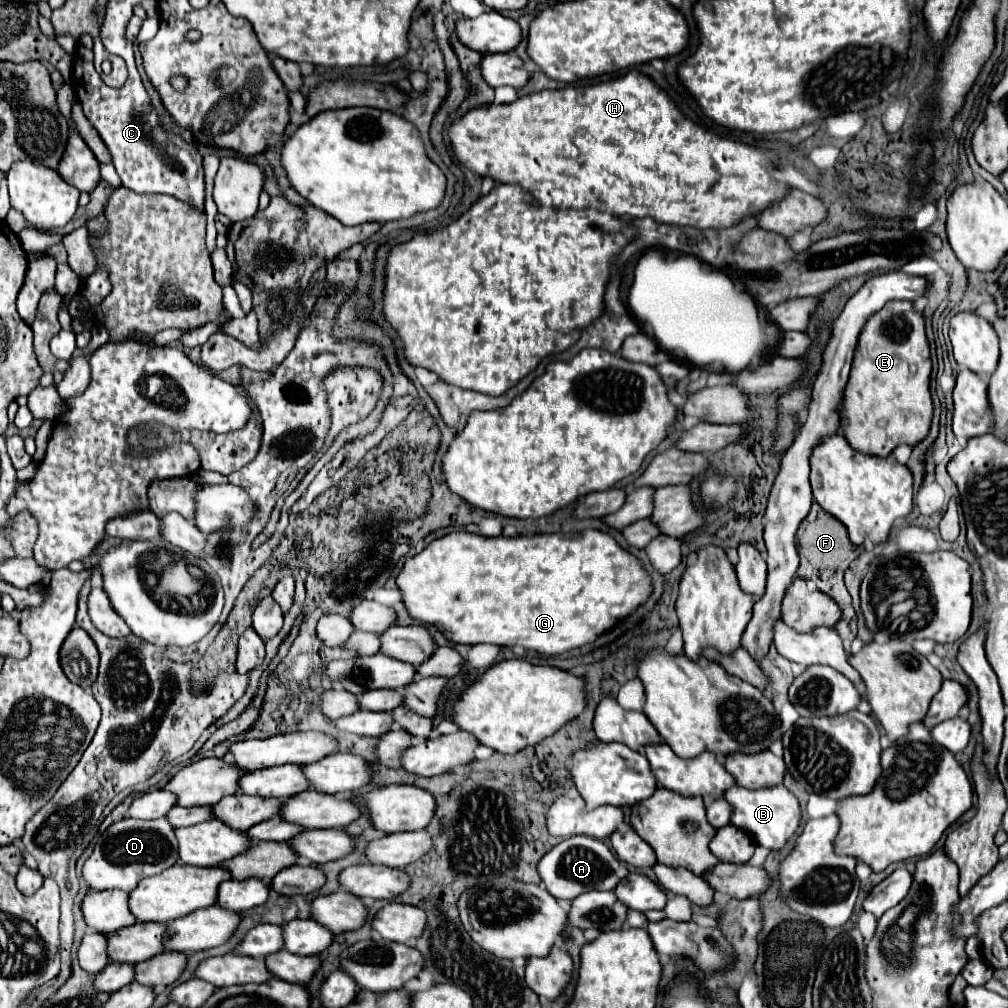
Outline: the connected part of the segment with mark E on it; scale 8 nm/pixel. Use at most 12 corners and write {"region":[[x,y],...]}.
{"region":[[909,300],[875,312],[841,404],[871,456],[931,428],[931,352]]}

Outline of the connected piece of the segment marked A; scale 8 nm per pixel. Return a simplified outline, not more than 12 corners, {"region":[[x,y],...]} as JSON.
{"region":[[589,836],[559,842],[539,862],[555,898],[613,890],[627,874]]}

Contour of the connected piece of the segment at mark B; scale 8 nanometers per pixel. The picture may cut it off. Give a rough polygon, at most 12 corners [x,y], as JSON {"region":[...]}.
{"region":[[783,784],[725,792],[731,824],[781,850],[799,828],[799,802]]}

